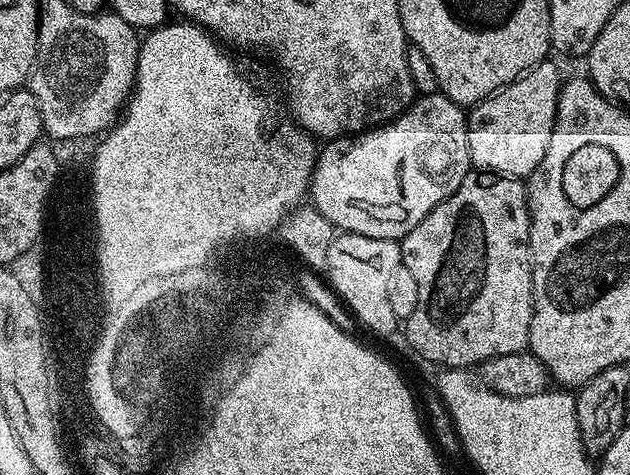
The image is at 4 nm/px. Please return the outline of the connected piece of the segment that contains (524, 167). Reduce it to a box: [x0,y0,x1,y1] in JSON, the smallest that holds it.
[468,62,563,178]

